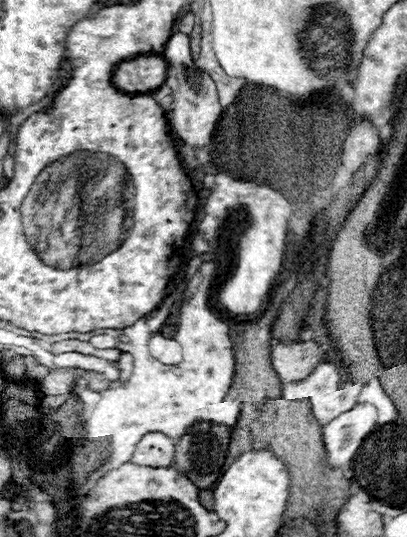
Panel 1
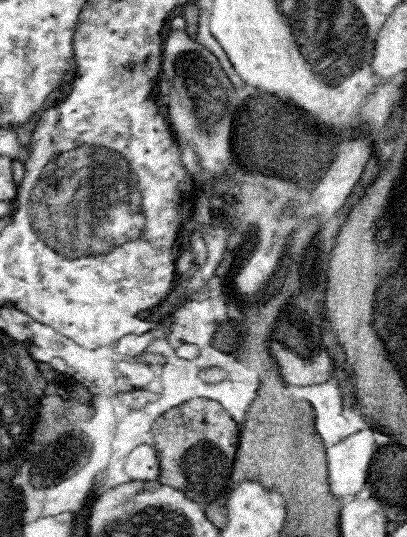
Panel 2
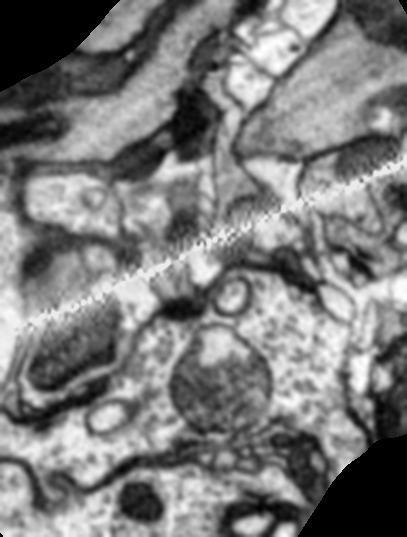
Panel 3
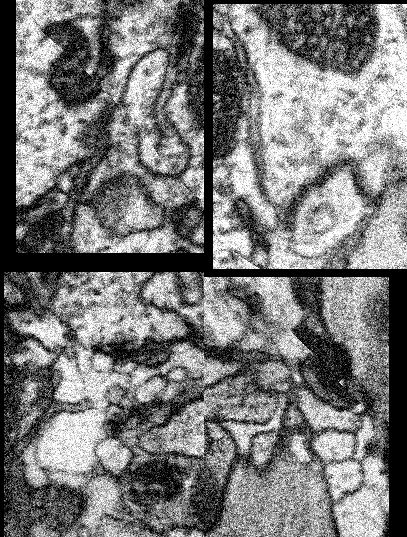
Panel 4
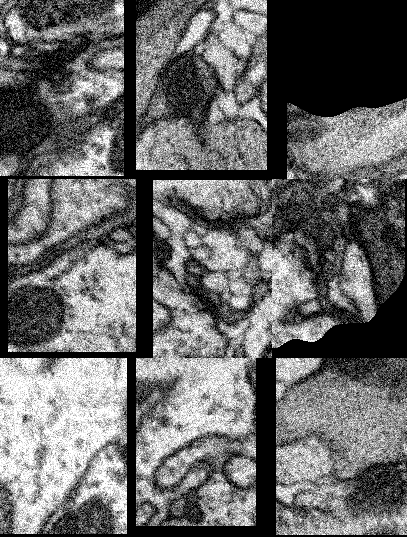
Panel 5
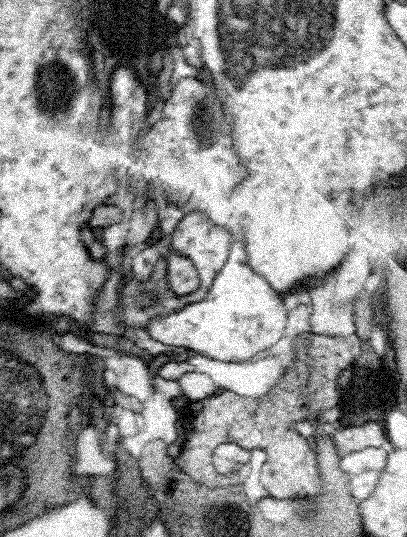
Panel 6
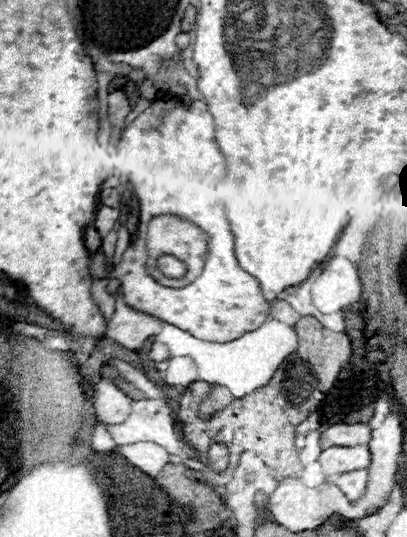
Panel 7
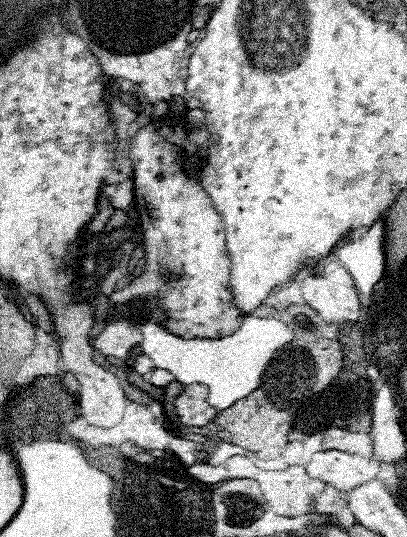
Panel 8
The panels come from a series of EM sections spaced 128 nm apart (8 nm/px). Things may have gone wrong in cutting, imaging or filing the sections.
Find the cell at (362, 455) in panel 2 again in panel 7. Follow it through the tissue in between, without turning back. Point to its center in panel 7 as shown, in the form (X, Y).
(354, 484)

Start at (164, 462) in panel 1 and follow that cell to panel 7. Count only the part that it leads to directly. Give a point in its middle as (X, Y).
(111, 406)

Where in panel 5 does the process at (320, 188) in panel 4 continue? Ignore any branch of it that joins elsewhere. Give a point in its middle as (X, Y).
(95, 364)

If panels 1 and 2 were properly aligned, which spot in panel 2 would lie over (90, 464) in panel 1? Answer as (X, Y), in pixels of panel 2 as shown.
(86, 473)

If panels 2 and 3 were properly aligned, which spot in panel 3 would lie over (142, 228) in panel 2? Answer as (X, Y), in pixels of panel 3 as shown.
(210, 325)

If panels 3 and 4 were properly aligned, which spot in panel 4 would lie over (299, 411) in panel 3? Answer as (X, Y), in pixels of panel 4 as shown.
(57, 248)

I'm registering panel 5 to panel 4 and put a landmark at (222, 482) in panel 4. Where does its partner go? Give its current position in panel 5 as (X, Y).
(338, 490)

